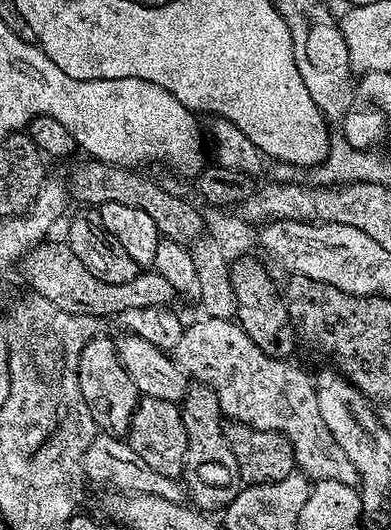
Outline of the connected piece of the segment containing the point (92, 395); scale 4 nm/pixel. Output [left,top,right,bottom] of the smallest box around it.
[78,337,140,436]

